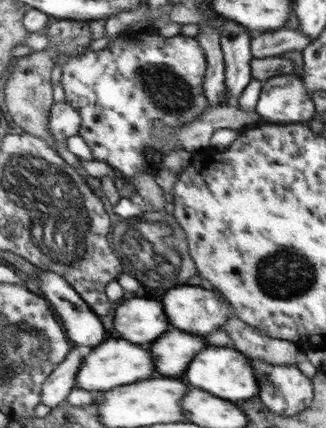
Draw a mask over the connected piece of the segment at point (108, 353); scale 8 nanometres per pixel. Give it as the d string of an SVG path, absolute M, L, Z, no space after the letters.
M110 339L102 343L100 347L91 349L86 362L82 364L82 371L78 374L77 386L92 393L102 394L112 391L116 387L130 385L140 381L140 379L150 379L156 373L156 365L152 359L152 353L146 351L142 345L130 343L126 339Z

